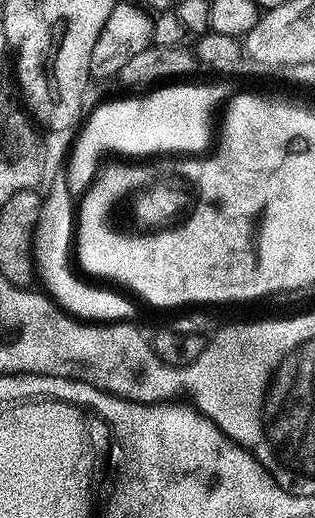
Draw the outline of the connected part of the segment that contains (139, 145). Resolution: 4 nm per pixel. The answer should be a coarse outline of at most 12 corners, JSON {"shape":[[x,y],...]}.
{"shape":[[178,84],[88,113],[64,169],[74,199],[105,153],[202,155],[222,85]]}

